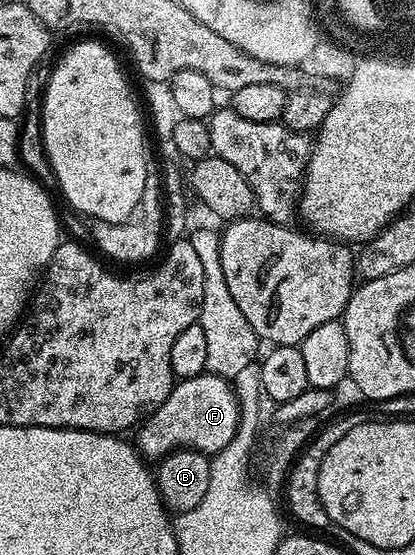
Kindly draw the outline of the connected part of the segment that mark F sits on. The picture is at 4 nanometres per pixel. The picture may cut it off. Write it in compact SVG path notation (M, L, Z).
M204 372L176 381L166 400L138 427L137 449L147 460L164 458L175 450L200 450L214 456L229 444L229 440L233 440L238 423L239 401L234 385L226 378Z

